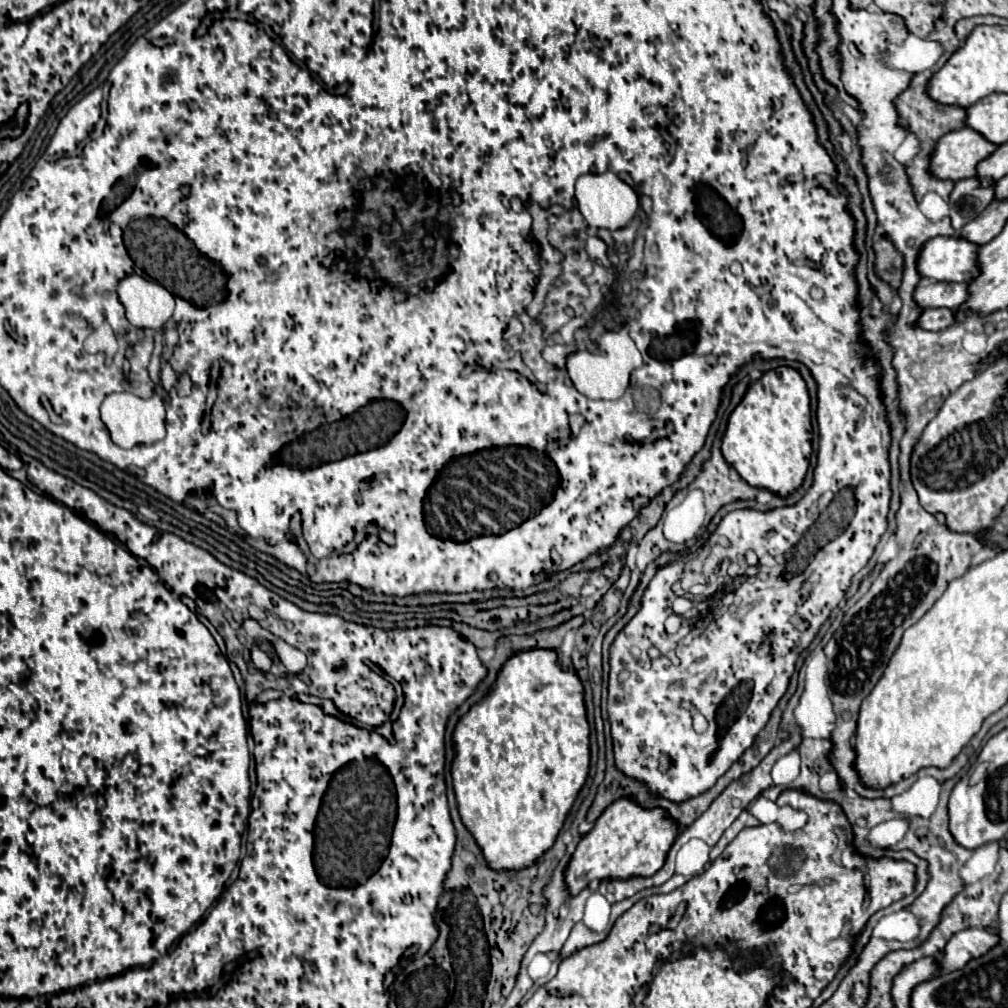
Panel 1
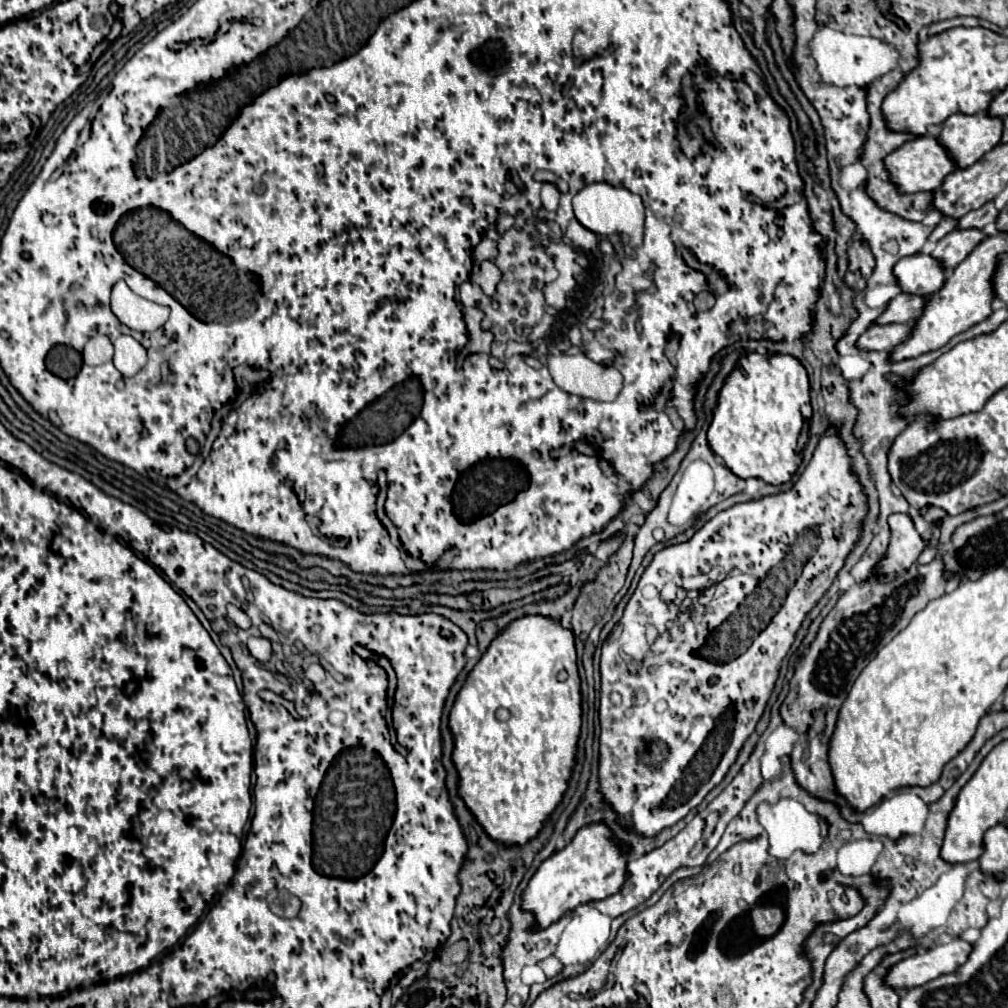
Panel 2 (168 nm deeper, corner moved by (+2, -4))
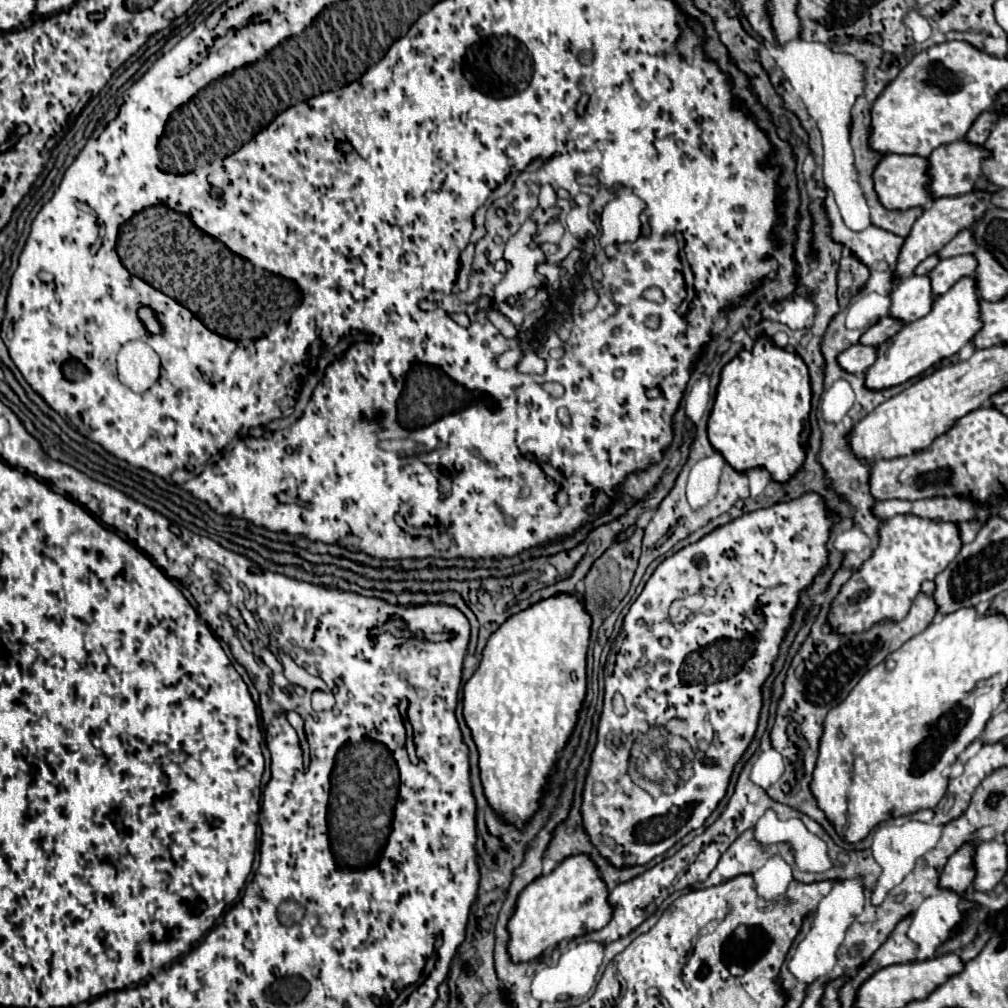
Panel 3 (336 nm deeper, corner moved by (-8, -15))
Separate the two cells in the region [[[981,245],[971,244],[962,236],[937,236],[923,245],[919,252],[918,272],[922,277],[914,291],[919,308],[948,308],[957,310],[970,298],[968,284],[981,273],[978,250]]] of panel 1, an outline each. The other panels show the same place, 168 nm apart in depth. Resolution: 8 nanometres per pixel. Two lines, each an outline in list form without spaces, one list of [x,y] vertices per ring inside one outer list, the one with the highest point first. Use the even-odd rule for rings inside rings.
[[[961,235],[934,237],[926,242],[919,252],[918,272],[922,278],[969,284],[970,281],[974,280],[981,273],[980,264],[978,263],[980,246],[963,240]]]
[[[922,278],[914,291],[915,304],[919,308],[948,308],[957,310],[970,298],[968,284]]]

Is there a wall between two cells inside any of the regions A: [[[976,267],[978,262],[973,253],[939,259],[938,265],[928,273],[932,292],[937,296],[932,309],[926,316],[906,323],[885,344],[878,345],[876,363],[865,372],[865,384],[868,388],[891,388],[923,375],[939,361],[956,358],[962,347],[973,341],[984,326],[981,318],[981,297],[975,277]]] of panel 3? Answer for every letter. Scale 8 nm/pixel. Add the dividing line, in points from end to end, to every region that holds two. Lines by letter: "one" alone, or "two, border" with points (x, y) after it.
A: two, border (974, 275), (964, 275), (937, 297)

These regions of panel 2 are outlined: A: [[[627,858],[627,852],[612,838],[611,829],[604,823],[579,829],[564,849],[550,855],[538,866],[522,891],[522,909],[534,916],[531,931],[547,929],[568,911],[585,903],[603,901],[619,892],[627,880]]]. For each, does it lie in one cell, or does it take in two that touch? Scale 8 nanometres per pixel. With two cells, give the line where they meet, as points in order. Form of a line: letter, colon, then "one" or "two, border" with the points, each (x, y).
A: one

